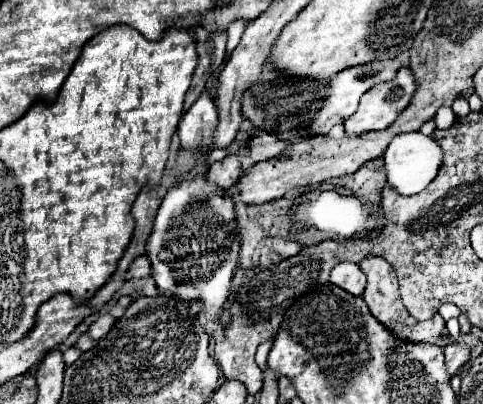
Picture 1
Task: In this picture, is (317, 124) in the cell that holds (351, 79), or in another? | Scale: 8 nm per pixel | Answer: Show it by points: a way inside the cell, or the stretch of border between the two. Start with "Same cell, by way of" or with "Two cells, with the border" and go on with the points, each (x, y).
Same cell, by way of (338, 102)

